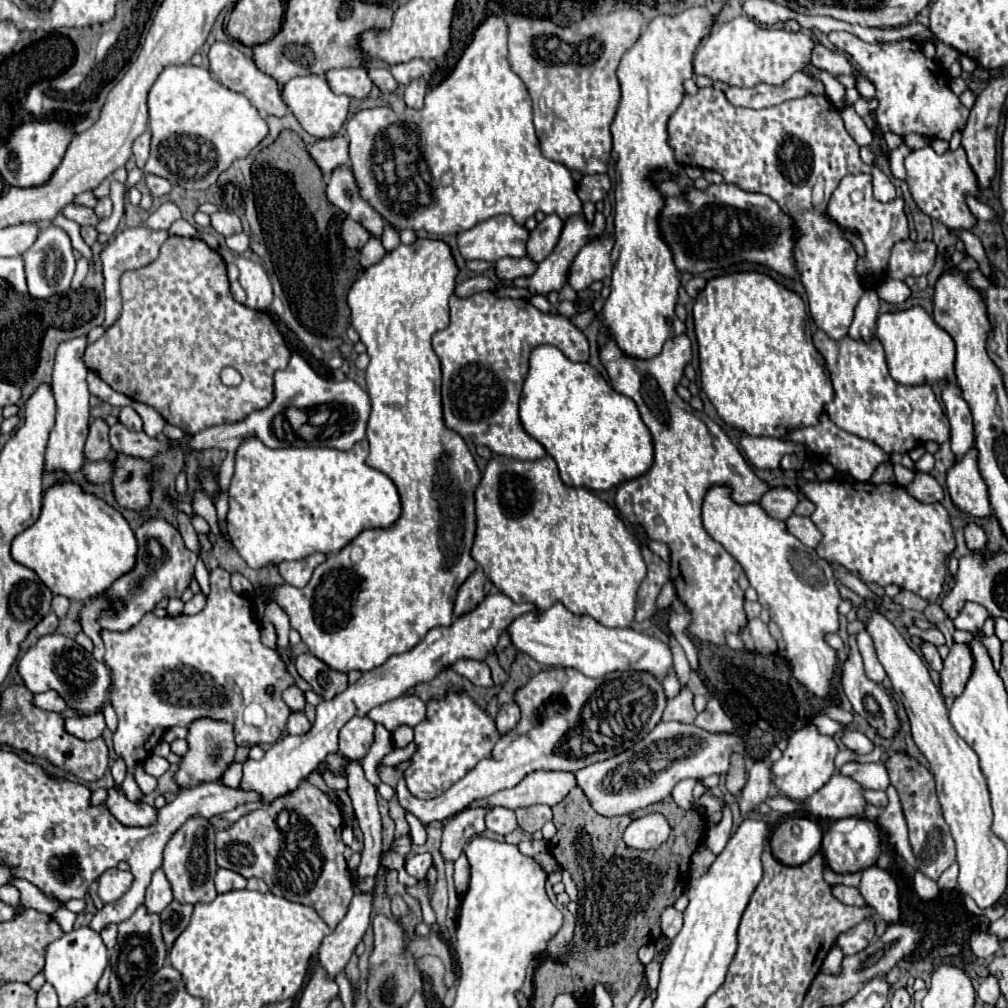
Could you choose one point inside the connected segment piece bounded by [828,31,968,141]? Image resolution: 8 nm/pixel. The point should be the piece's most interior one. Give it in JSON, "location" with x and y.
{"location":[912,97]}

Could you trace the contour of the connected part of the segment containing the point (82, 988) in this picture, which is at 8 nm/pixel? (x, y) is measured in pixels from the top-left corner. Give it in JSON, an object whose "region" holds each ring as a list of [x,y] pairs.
{"region":[[[82,927],[76,931],[70,931],[48,945],[46,951],[46,965],[44,965],[44,977],[46,981],[56,989],[60,1007],[70,1007],[76,1001],[88,997],[88,993],[96,991],[96,985],[108,965],[108,949],[100,939],[100,933],[92,931],[90,927]]]}

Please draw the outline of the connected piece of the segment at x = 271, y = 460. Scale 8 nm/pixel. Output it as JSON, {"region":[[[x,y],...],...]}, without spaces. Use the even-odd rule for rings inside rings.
{"region":[[[250,437],[246,439],[238,451],[236,451],[236,473],[232,477],[232,483],[230,483],[230,511],[226,515],[226,521],[228,521],[228,535],[230,535],[230,541],[234,543],[236,551],[240,553],[240,557],[252,567],[252,569],[262,569],[266,567],[268,563],[274,563],[278,565],[280,561],[298,561],[298,559],[304,559],[312,553],[336,553],[340,551],[344,545],[348,545],[354,537],[358,537],[364,529],[386,529],[390,525],[394,525],[402,513],[402,503],[400,503],[400,495],[398,495],[398,489],[394,485],[394,481],[380,473],[378,469],[372,469],[366,465],[366,441],[358,441],[350,451],[340,451],[340,449],[330,449],[330,447],[286,447],[286,449],[270,449],[266,447],[260,439],[256,437]]]}

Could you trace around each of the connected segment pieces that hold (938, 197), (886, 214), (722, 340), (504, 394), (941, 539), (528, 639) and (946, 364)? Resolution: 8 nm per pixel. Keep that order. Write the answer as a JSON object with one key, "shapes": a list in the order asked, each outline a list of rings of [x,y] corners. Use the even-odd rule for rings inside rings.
{"shapes":[[[[930,145],[910,151],[910,155],[904,159],[906,165],[906,183],[908,189],[916,201],[916,205],[932,219],[938,219],[946,227],[954,229],[972,229],[976,225],[976,217],[970,213],[966,205],[966,197],[980,197],[980,187],[976,181],[976,175],[968,163],[966,151],[958,147],[956,151],[946,151],[938,155]]],[[[858,173],[858,175],[848,175],[840,181],[840,185],[834,189],[828,207],[826,207],[830,217],[840,217],[840,225],[854,229],[864,245],[866,245],[866,255],[858,257],[856,261],[856,275],[860,277],[860,283],[866,289],[874,289],[888,271],[888,257],[892,247],[898,241],[908,239],[908,221],[904,215],[904,201],[894,199],[890,203],[880,203],[872,195],[872,177],[868,173]]],[[[732,273],[710,279],[694,303],[694,329],[699,357],[702,391],[716,407],[720,419],[746,435],[782,439],[786,433],[812,427],[820,419],[824,405],[832,401],[832,383],[824,369],[824,359],[812,345],[808,315],[802,299],[760,273]]],[[[478,291],[472,297],[460,299],[456,295],[450,297],[450,325],[432,335],[432,347],[442,365],[442,407],[444,421],[450,429],[460,433],[468,443],[486,445],[496,455],[504,455],[510,459],[542,459],[546,449],[532,439],[520,423],[518,417],[518,401],[522,393],[522,383],[528,375],[528,357],[534,347],[554,345],[558,347],[570,361],[588,361],[588,341],[582,331],[578,331],[564,315],[542,313],[528,299],[506,299],[496,297],[494,291]]],[[[810,481],[804,485],[790,485],[790,489],[804,493],[804,497],[816,505],[810,519],[822,533],[822,539],[816,545],[818,557],[822,557],[830,565],[838,563],[850,573],[858,573],[866,583],[878,583],[880,587],[898,585],[920,595],[928,603],[934,603],[940,597],[946,579],[946,559],[956,547],[950,517],[942,503],[924,505],[916,501],[902,485],[874,485],[858,481]]],[[[556,603],[552,605],[546,613],[538,615],[534,611],[518,617],[510,627],[508,631],[512,633],[512,645],[530,655],[532,659],[536,659],[538,663],[544,663],[548,667],[574,667],[578,671],[582,671],[584,675],[588,677],[602,677],[606,673],[612,673],[612,671],[646,671],[646,673],[652,673],[658,681],[662,681],[668,671],[672,669],[672,653],[670,653],[670,647],[660,641],[658,637],[652,637],[652,635],[646,635],[642,631],[636,631],[636,629],[610,629],[610,627],[604,627],[600,623],[596,623],[592,617],[578,617],[578,615],[572,615],[566,611],[564,605]]],[[[910,307],[906,311],[884,313],[876,323],[876,339],[882,343],[886,351],[886,361],[890,375],[906,387],[932,385],[944,381],[954,371],[954,341],[952,337],[940,329],[934,319],[922,307]]]]}

